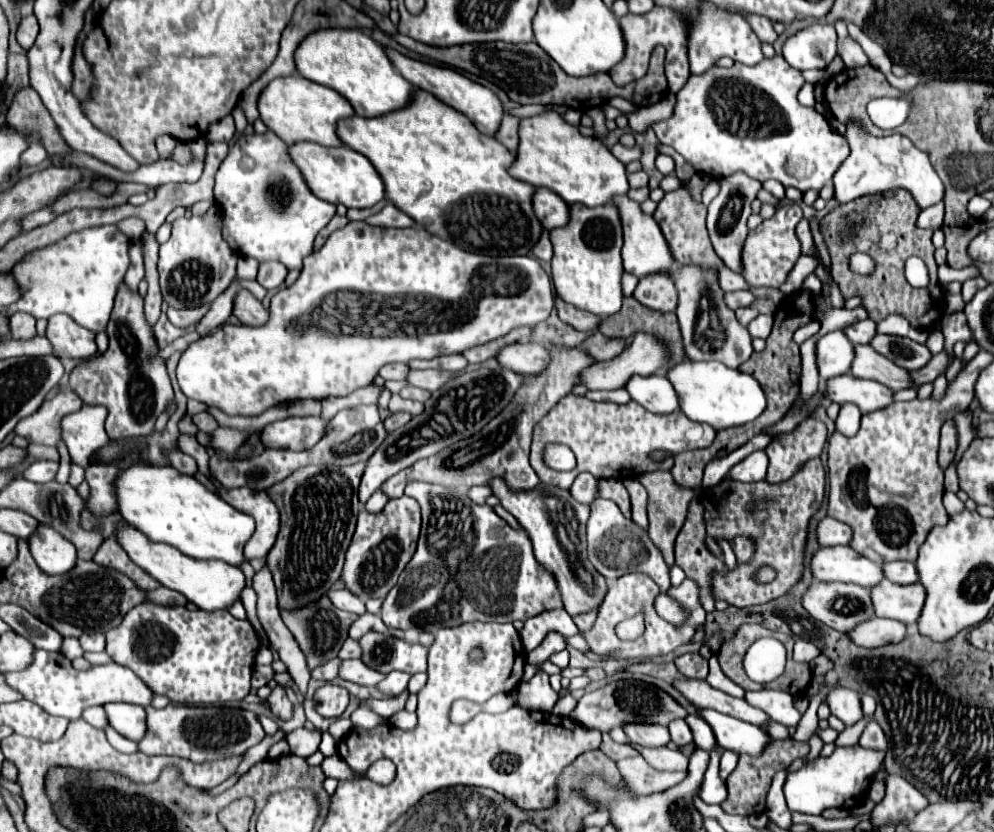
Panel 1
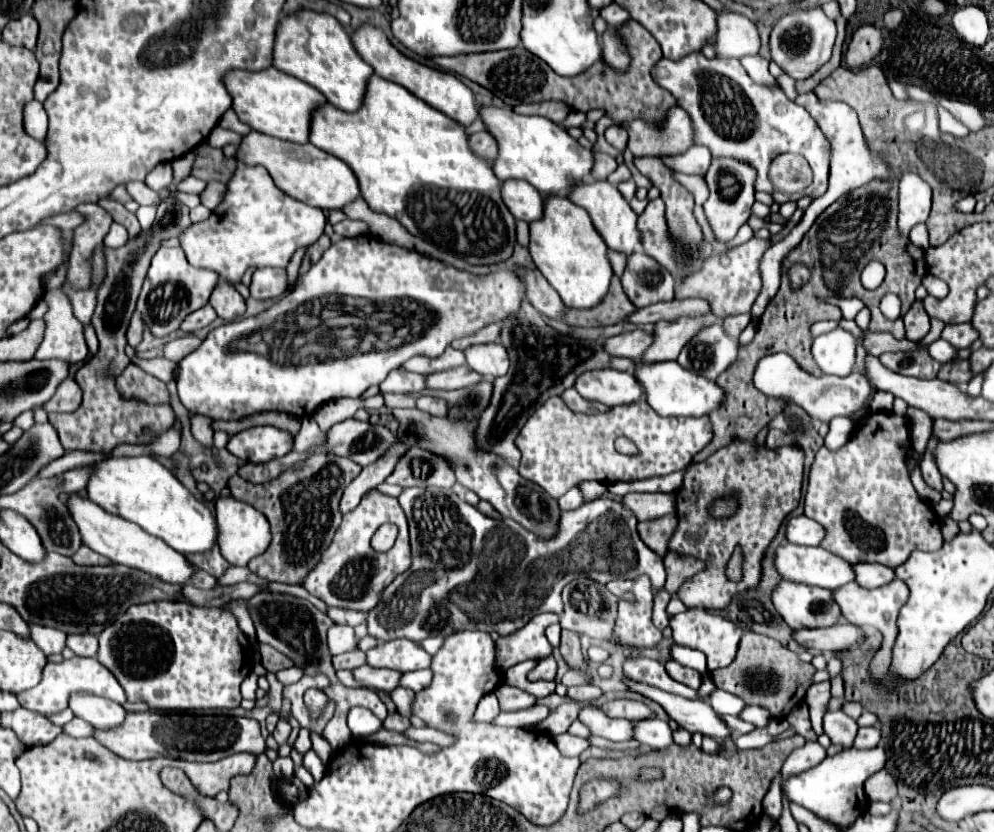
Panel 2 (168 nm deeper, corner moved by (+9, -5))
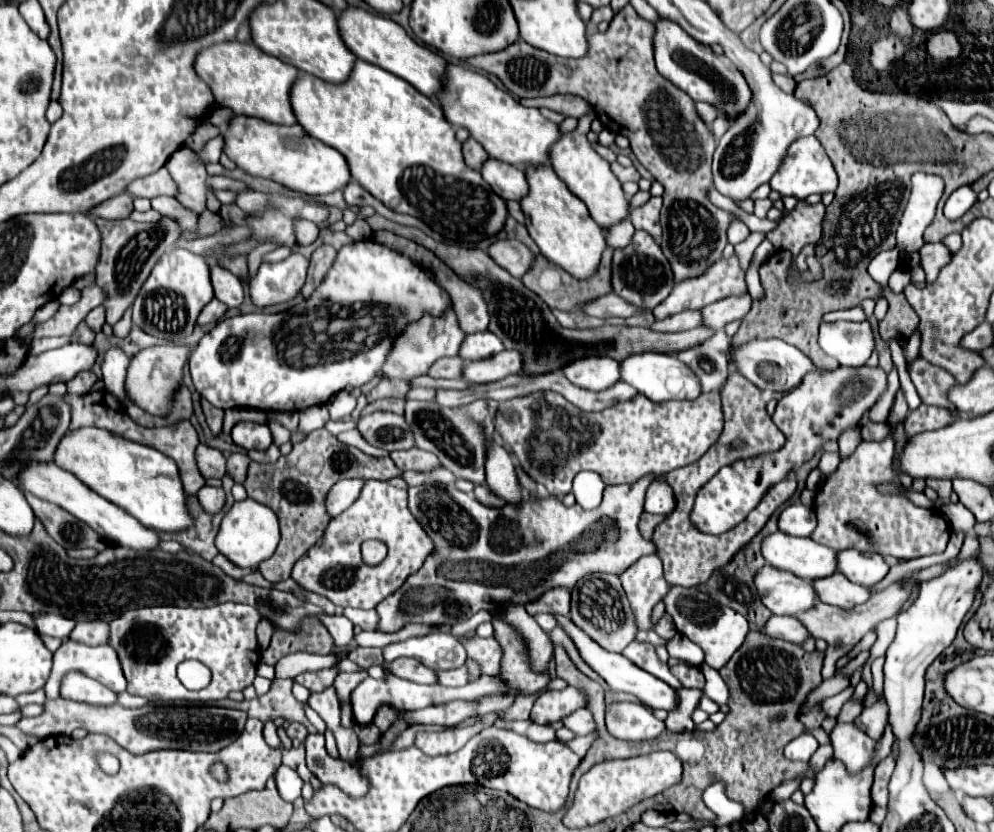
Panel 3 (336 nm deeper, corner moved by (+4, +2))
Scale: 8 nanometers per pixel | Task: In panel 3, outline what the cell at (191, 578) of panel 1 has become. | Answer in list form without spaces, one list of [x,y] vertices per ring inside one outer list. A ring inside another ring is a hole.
[[[42,463],[42,465],[30,465],[26,471],[20,473],[18,483],[34,493],[36,497],[50,501],[66,511],[70,511],[70,515],[78,517],[80,521],[84,521],[88,527],[92,527],[94,531],[98,531],[98,535],[110,543],[110,545],[122,545],[126,549],[158,549],[160,547],[160,535],[156,531],[152,531],[150,527],[144,527],[138,519],[134,519],[130,513],[122,511],[120,507],[112,505],[110,501],[106,501],[104,497],[100,497],[98,493],[94,493],[90,487],[86,487],[78,477],[74,477],[70,471],[64,471],[62,467],[58,467],[56,463]]]

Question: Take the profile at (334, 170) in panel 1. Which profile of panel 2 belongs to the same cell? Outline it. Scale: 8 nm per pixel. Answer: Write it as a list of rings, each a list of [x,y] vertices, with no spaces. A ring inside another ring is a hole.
[[[251,130],[241,138],[235,158],[247,166],[263,166],[271,174],[277,188],[285,194],[321,210],[339,210],[359,196],[359,184],[351,168],[339,158],[319,150],[313,144],[295,144]]]

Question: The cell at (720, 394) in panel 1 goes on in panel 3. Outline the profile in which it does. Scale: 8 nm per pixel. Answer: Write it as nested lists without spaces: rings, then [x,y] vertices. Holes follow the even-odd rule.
[[[638,353],[638,355],[630,355],[626,357],[622,363],[622,379],[636,387],[640,393],[644,393],[648,399],[652,399],[654,403],[662,403],[662,401],[684,401],[684,399],[696,399],[702,391],[702,387],[698,385],[698,377],[696,373],[688,367],[682,365],[682,361],[678,361],[672,355],[664,355],[664,353]]]

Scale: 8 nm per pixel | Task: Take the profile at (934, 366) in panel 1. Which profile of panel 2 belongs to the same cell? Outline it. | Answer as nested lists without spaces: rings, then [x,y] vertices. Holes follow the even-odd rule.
[[[951,360],[949,364],[943,364],[939,378],[947,382],[955,382],[955,384],[967,384],[973,378],[969,360]]]

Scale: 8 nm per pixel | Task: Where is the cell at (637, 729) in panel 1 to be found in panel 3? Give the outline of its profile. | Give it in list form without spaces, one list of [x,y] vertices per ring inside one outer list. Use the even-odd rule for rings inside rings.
[[[578,709],[574,711],[572,715],[568,715],[564,721],[562,721],[568,729],[572,729],[574,733],[578,735],[588,735],[592,731],[596,731],[596,725],[594,725],[594,717],[588,709]]]

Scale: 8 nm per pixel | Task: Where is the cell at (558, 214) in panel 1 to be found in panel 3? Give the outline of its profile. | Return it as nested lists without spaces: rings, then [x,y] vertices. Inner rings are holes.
[[[488,159],[482,167],[482,177],[494,189],[494,193],[506,201],[522,201],[522,197],[528,193],[526,173],[520,167]]]

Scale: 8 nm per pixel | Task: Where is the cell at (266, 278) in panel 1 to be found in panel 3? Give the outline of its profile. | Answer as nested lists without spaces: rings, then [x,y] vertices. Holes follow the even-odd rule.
[[[292,253],[280,263],[262,263],[258,275],[250,281],[250,297],[258,307],[290,301],[304,285],[308,259]]]

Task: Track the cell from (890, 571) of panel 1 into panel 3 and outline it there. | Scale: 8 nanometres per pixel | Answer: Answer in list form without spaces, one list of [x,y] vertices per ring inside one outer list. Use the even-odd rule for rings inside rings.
[[[846,549],[838,553],[838,571],[858,585],[872,587],[888,575],[890,567],[882,555]]]

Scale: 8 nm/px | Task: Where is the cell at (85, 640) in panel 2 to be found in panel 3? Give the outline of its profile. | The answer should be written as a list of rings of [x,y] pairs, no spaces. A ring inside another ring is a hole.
[[[104,621],[78,623],[70,633],[70,639],[84,645],[104,645],[108,643],[108,623]]]

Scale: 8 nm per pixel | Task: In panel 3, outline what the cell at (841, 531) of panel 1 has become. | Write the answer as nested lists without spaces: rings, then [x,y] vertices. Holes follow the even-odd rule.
[[[802,503],[796,505],[788,505],[778,519],[778,527],[780,531],[788,533],[788,535],[796,535],[796,537],[810,537],[812,531],[816,529],[818,519],[812,507],[806,507]]]

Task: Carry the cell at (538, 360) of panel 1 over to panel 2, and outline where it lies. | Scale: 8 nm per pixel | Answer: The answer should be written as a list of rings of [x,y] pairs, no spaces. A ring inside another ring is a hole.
[[[499,342],[469,346],[465,350],[465,354],[467,354],[469,368],[479,372],[485,378],[505,376],[507,368],[509,368],[509,356]]]

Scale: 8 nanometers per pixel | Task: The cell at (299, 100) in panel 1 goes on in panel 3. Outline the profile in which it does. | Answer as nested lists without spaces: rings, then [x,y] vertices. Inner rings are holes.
[[[226,41],[212,45],[196,57],[196,73],[210,85],[216,101],[238,115],[258,117],[276,125],[294,125],[296,115],[290,105],[290,91],[300,75],[292,65],[264,53],[256,45]]]

